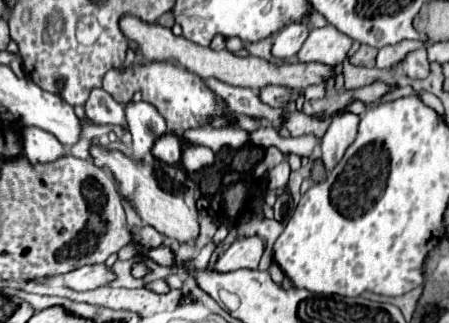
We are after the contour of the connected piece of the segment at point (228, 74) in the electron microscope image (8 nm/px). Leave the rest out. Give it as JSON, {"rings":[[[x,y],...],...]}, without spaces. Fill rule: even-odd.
{"rings":[[[123,17],[121,19],[121,31],[127,35],[127,39],[135,41],[145,61],[175,61],[177,65],[189,69],[191,73],[197,73],[199,77],[215,77],[223,83],[235,85],[235,87],[249,87],[249,89],[261,89],[265,85],[281,85],[289,89],[305,89],[309,85],[325,83],[327,79],[335,77],[335,67],[321,65],[321,63],[295,63],[295,65],[273,65],[259,57],[237,57],[231,51],[213,51],[211,47],[193,45],[185,37],[177,37],[171,33],[171,29],[165,29],[157,23],[143,23],[137,17]]]}

